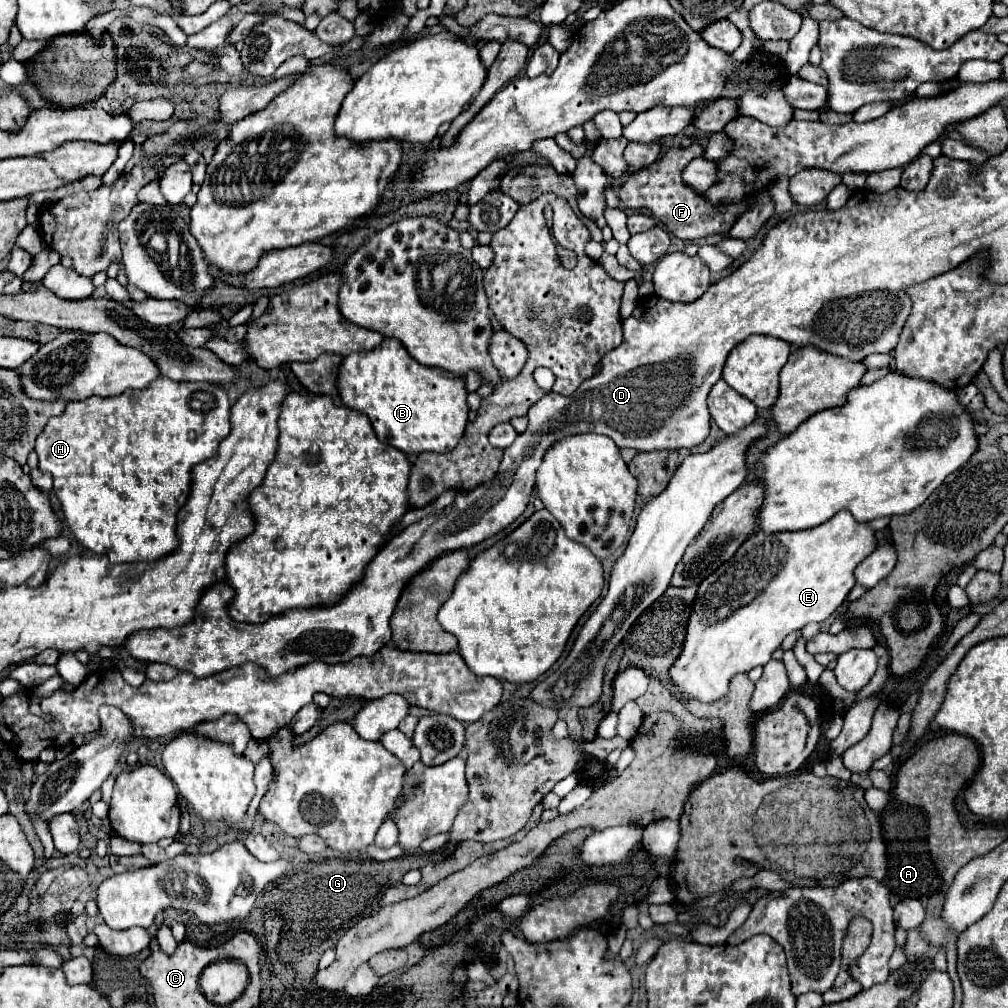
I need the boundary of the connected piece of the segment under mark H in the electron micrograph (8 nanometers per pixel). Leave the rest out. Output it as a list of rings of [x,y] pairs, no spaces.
[[[160,377],[146,389],[134,389],[124,391],[118,397],[102,399],[102,397],[88,397],[86,401],[68,401],[62,415],[52,417],[40,437],[36,439],[34,451],[40,457],[40,471],[50,473],[54,479],[54,493],[62,507],[64,521],[68,529],[72,531],[74,539],[88,551],[106,555],[112,563],[134,563],[134,561],[156,561],[158,557],[164,557],[178,545],[176,537],[176,513],[188,499],[188,485],[190,485],[190,469],[206,459],[210,459],[216,451],[220,441],[230,433],[230,403],[228,395],[220,385],[214,383],[178,383],[170,381],[168,377]]]

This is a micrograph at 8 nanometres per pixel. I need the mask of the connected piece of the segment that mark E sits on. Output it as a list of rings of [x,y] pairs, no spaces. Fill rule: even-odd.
[[[836,513],[830,521],[816,529],[794,533],[754,533],[748,537],[734,557],[698,585],[692,613],[686,625],[686,637],[680,655],[668,669],[672,685],[682,697],[698,703],[714,703],[726,697],[730,679],[738,673],[748,673],[754,667],[764,667],[776,649],[780,649],[786,635],[802,631],[808,623],[822,623],[830,617],[854,587],[854,567],[866,559],[876,547],[874,531],[868,523],[858,523],[850,513]]]

